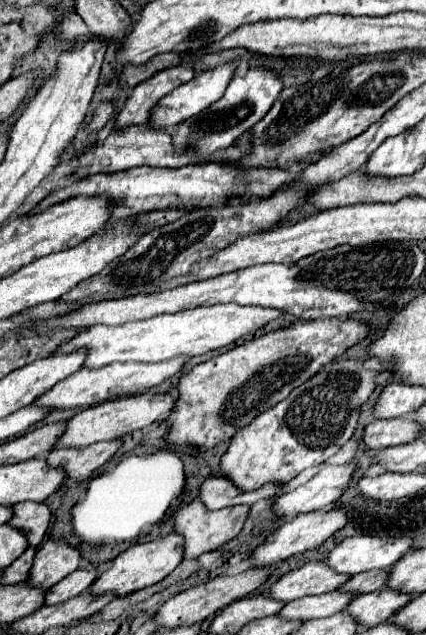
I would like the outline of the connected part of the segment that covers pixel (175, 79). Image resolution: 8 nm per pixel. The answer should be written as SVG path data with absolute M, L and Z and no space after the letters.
M187 59L185 63L179 63L177 67L171 67L171 69L165 69L165 71L159 71L151 79L133 87L123 111L117 117L115 127L121 129L125 125L145 123L149 119L149 111L155 107L155 103L163 95L177 89L179 85L191 81L193 75L195 75L195 71L193 71L193 65L191 65L191 59Z

